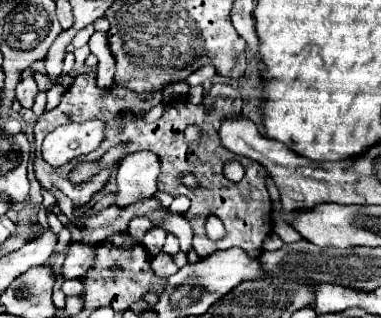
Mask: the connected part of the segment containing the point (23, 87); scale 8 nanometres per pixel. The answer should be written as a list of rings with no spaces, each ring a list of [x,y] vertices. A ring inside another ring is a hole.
[[[22,77],[18,87],[16,87],[16,99],[22,107],[26,109],[32,109],[34,105],[34,99],[38,95],[38,87],[36,87],[36,81],[32,77]]]

